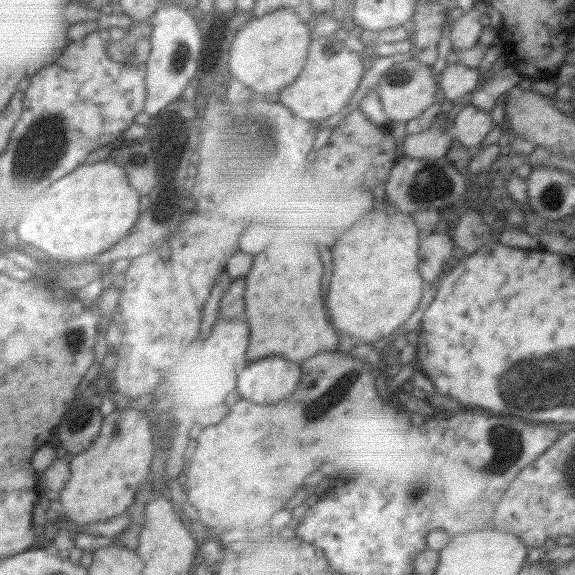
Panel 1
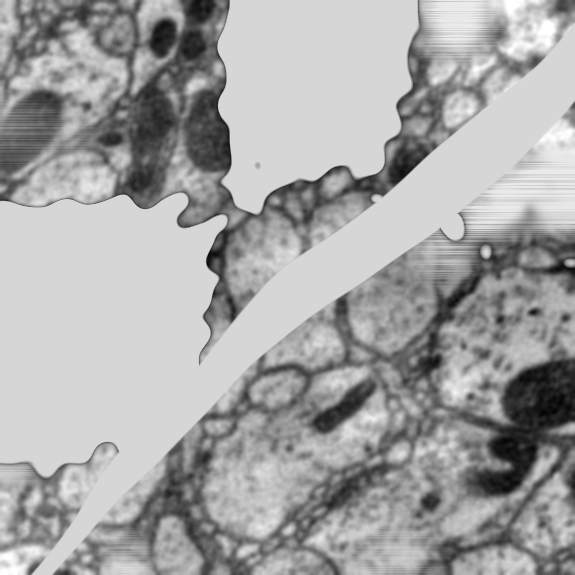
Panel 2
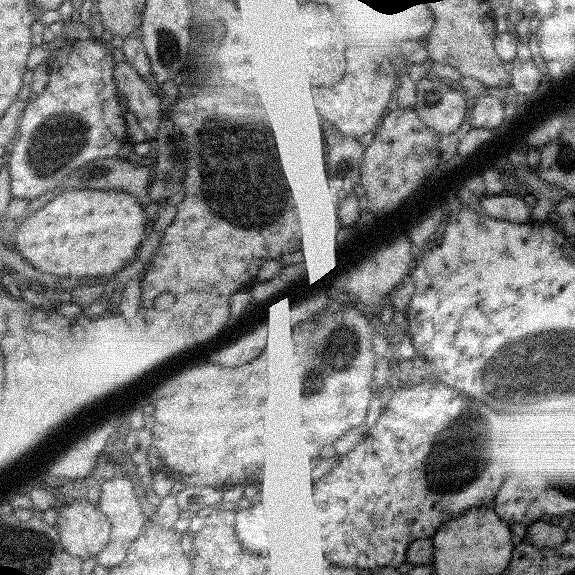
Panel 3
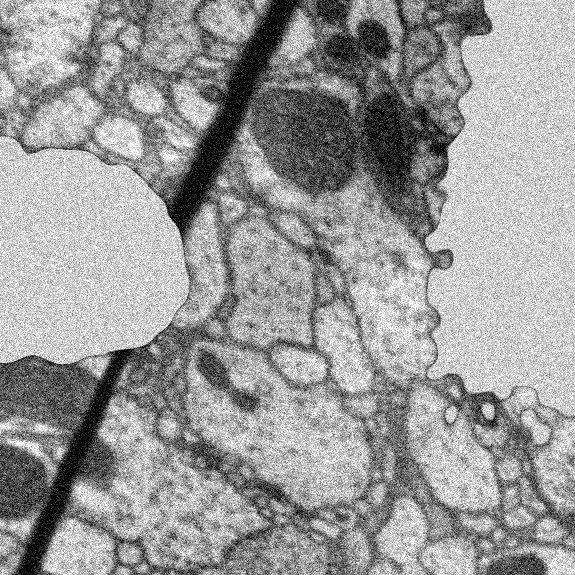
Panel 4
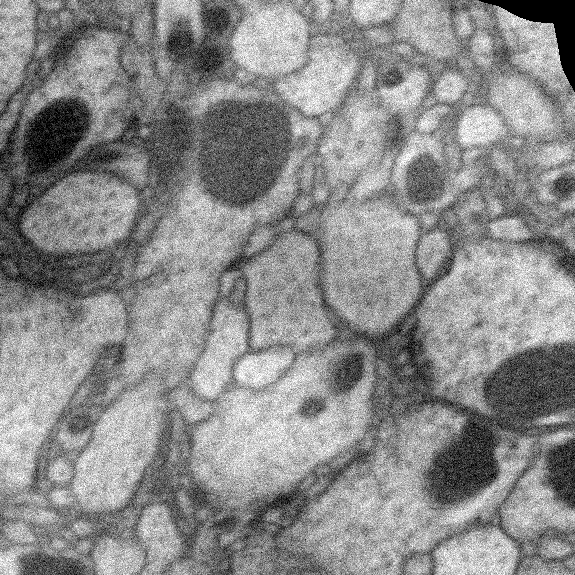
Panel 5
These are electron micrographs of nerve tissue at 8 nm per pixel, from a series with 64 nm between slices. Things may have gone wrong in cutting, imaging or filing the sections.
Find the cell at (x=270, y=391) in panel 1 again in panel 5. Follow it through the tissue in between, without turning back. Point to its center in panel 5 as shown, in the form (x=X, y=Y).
(x=259, y=369)

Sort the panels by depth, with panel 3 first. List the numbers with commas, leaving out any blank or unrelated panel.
3, 5, 4, 2, 1

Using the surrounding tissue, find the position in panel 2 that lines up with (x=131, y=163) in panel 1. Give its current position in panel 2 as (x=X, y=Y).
(x=113, y=144)

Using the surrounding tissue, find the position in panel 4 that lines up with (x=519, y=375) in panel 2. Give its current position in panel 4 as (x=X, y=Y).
(x=85, y=372)

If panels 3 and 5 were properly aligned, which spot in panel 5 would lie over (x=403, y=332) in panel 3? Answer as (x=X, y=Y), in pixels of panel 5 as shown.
(x=406, y=354)

